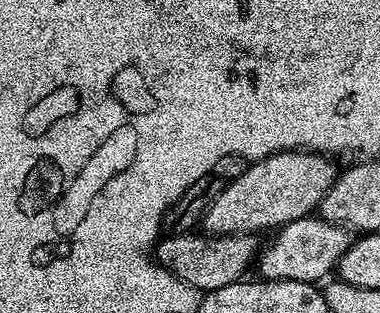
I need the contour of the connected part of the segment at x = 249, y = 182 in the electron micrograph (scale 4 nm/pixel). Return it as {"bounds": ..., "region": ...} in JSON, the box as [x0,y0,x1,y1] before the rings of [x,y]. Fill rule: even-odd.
{"bounds":[203,150,339,236],"region":[[[308,150],[276,152],[262,160],[254,160],[239,178],[228,181],[217,197],[208,201],[203,217],[206,233],[215,236],[261,234],[264,228],[276,230],[282,224],[318,211],[321,199],[339,173],[330,157]],[[214,199],[214,200],[213,200]]]}

